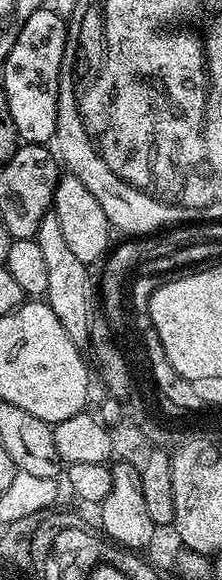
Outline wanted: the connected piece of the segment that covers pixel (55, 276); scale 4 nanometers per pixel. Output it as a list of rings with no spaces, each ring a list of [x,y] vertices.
[[[52,210],[39,222],[39,230],[35,237],[38,246],[43,249],[44,260],[47,265],[47,294],[44,299],[55,310],[55,318],[63,322],[63,330],[79,346],[88,345],[89,342],[89,322],[91,311],[89,312],[89,272],[90,269],[83,262],[79,262],[79,257],[71,251],[63,235],[63,229],[59,226],[59,218]]]

